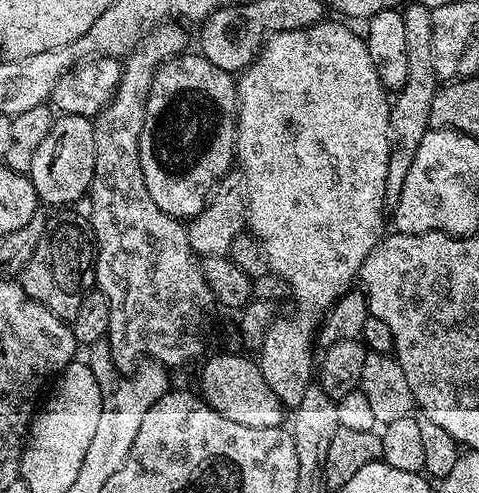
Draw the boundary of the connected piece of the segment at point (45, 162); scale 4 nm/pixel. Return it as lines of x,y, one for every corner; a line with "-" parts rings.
58,115
47,138
43,138
31,170
27,173
35,186
35,194
42,205
73,204
88,193
95,174
95,130
88,116

